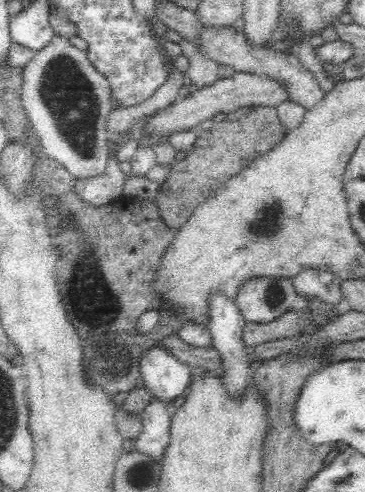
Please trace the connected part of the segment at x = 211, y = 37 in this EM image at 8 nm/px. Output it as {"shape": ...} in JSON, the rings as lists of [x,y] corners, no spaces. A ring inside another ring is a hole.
{"shape":[[[225,26],[225,28],[219,28],[219,30],[201,27],[199,44],[196,46],[207,58],[217,61],[221,66],[230,67],[232,72],[258,74],[274,80],[284,88],[286,100],[295,102],[296,105],[303,107],[305,111],[314,110],[319,102],[325,98],[326,92],[319,85],[319,81],[315,79],[309,69],[301,64],[297,55],[252,46],[246,41],[244,34],[242,32],[235,33],[232,26]]]}

